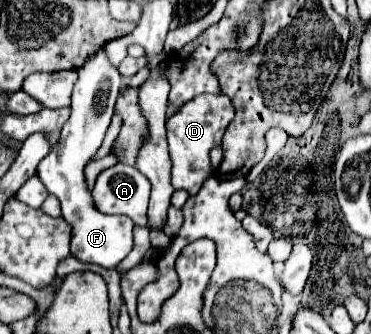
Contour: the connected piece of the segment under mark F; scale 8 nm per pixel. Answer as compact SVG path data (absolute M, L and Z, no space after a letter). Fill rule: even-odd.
M105 49L97 51L97 55L93 55L93 59L89 59L89 63L85 63L85 67L81 67L77 73L79 79L73 89L71 117L63 125L57 145L39 163L37 175L47 187L49 195L59 199L63 219L71 225L73 257L87 263L97 263L107 269L115 269L117 263L121 263L133 247L133 221L125 215L105 215L95 209L85 179L85 165L93 159L93 155L99 151L105 139L115 109L115 101L123 83L119 71L109 65Z

